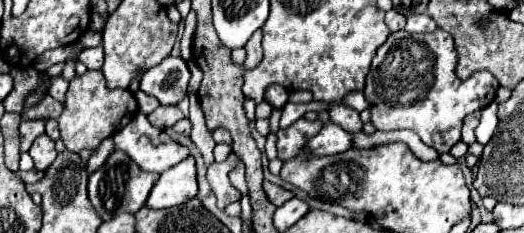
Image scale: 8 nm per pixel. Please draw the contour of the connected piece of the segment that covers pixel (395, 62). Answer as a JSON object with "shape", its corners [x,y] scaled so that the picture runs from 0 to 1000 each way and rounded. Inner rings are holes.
{"shape":[[[758,133],[719,210],[697,356],[697,425],[719,554],[784,554],[811,622],[834,657],[853,657],[880,597],[887,494],[945,433],[948,373],[948,339],[929,305],[910,305],[891,348],[868,330],[868,202],[853,133],[792,150]]]}

